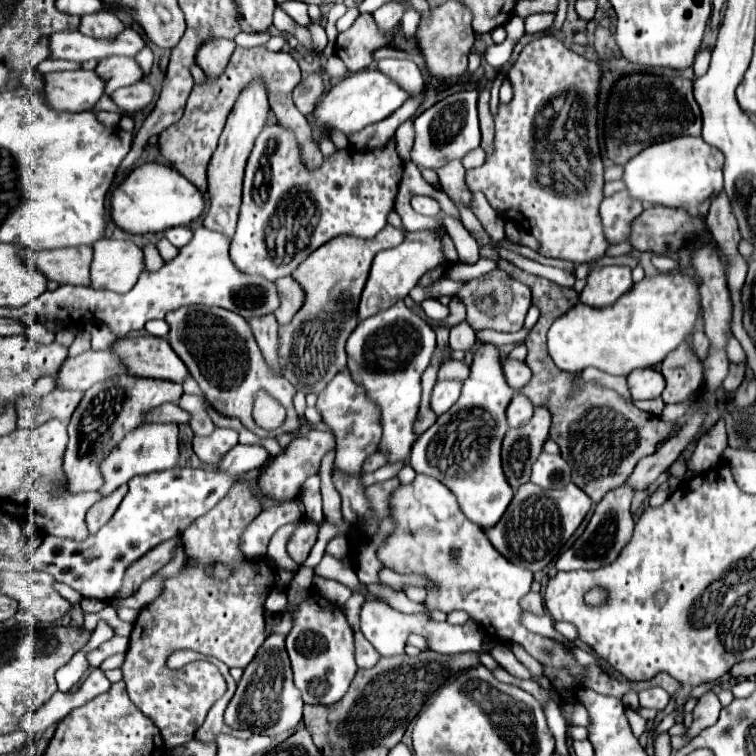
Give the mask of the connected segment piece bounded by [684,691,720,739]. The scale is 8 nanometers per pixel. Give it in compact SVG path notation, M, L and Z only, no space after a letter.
M710 691L704 693L698 699L698 703L696 703L696 707L692 711L692 723L686 729L686 733L684 733L686 739L694 739L704 727L710 727L712 723L716 723L718 713L720 713L720 701L718 701L718 697L714 693L710 693Z

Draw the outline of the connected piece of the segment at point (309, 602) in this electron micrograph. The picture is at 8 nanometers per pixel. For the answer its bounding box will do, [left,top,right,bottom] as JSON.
[286,589,356,705]

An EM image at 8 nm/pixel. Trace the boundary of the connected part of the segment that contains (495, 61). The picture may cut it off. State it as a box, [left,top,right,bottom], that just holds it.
[484,35,518,67]

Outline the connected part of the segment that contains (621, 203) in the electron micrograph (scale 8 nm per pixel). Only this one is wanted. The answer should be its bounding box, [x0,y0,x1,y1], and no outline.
[600,191,644,245]

